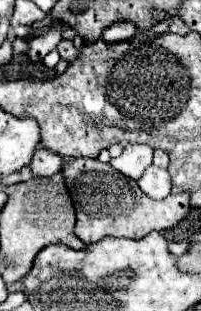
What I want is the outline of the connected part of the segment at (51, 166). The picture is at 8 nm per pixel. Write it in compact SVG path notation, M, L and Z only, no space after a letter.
M39 147L33 153L29 169L35 177L51 177L61 171L61 165L63 165L63 159L59 159L59 155L51 155L51 151L43 151L43 147Z

